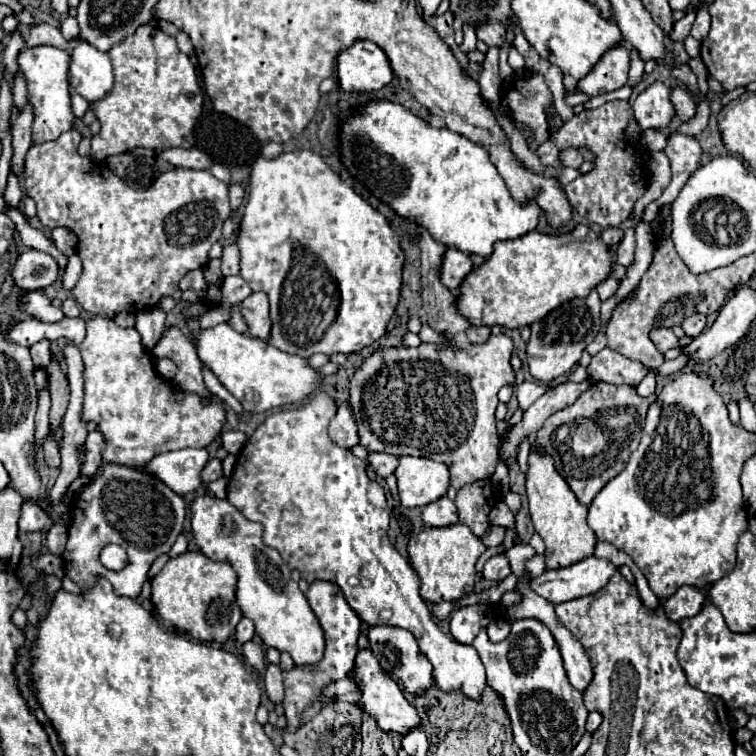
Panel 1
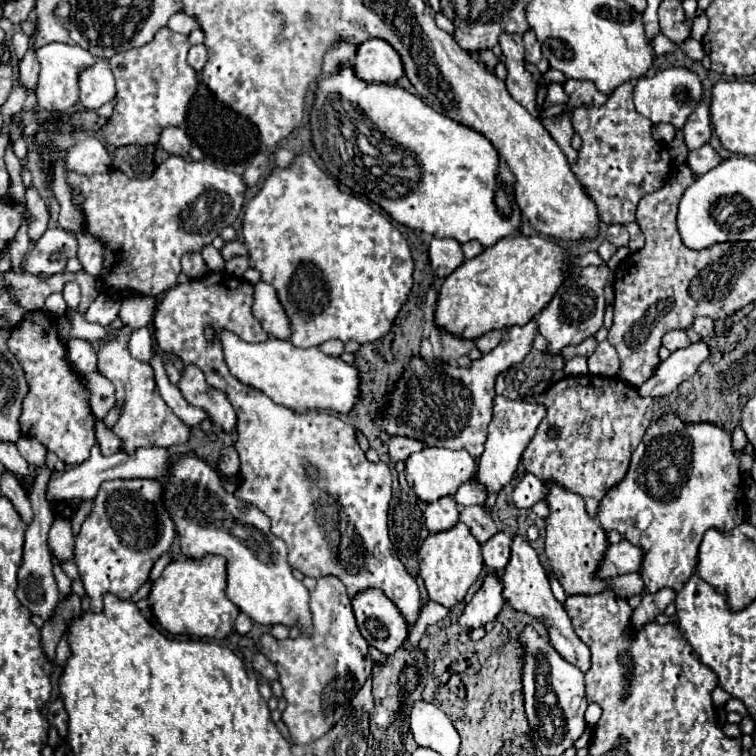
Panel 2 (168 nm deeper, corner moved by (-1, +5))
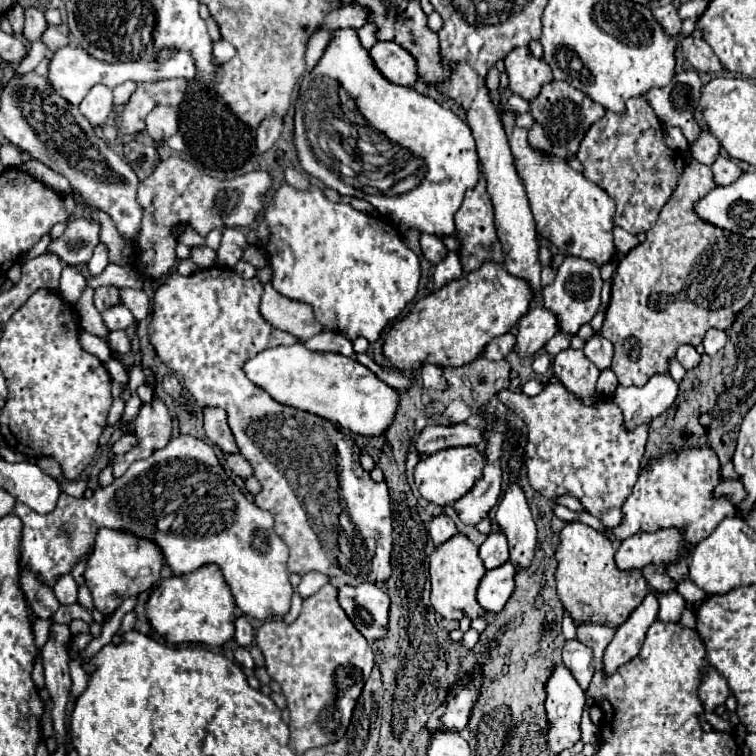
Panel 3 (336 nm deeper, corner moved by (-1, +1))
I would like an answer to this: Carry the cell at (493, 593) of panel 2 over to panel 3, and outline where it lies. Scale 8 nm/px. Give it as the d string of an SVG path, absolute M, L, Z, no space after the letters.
M507 560L499 568L487 570L483 576L479 588L477 588L477 600L479 604L489 612L501 612L505 602L509 600L513 588L515 588L515 572L513 562Z

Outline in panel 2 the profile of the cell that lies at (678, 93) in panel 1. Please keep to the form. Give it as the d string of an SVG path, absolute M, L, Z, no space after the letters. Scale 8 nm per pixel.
M697 104L697 108L693 110L693 116L689 116L689 120L685 122L685 144L689 150L703 146L709 136L711 136L711 126L709 126L709 106L707 104Z

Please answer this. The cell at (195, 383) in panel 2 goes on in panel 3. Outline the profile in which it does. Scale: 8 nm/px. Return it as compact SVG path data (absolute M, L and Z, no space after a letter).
M209 408L203 414L205 414L205 434L207 434L207 438L217 448L221 448L225 454L237 454L239 448L235 444L233 432L227 424L227 414L221 408Z

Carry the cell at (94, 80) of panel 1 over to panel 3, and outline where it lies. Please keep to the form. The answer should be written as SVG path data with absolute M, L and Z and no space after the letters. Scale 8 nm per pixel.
M97 84L83 98L83 102L79 104L79 110L93 126L105 126L109 122L111 112L113 112L113 94L111 94L111 90L107 86Z

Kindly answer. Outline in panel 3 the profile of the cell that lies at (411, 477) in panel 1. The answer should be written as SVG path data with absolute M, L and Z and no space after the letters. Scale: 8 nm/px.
M465 446L465 448L447 448L445 452L435 452L431 454L427 460L421 460L415 468L415 484L419 488L419 494L437 504L437 506L447 506L453 504L455 500L459 500L461 496L465 496L473 484L481 478L485 460L479 454L479 450L475 446Z

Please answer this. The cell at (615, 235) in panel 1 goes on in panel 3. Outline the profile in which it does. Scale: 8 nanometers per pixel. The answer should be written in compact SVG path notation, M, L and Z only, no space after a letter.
M615 228L613 234L615 234L615 246L617 246L617 250L623 252L623 254L627 254L629 250L633 250L633 248L639 244L637 236L629 234L629 232L623 230L623 228Z

